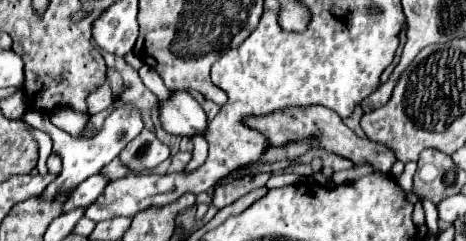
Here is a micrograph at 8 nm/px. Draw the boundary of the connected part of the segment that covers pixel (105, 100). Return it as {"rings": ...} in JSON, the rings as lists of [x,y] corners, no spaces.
{"rings":[[[106,79],[104,85],[98,85],[96,89],[92,89],[92,93],[88,95],[88,115],[96,115],[104,109],[108,109],[110,105],[114,103],[114,97],[112,97],[112,87],[110,87],[110,81]]]}

